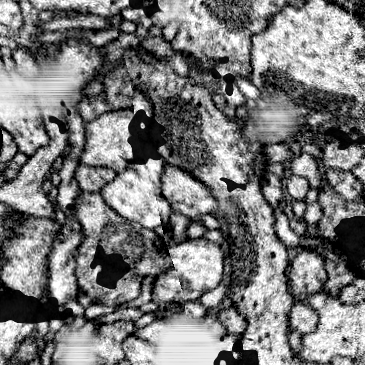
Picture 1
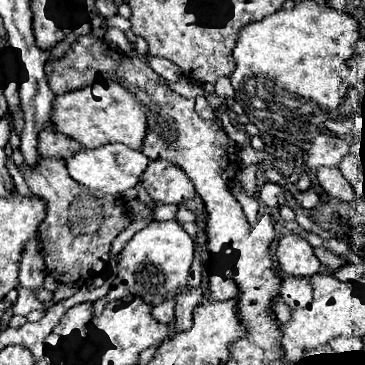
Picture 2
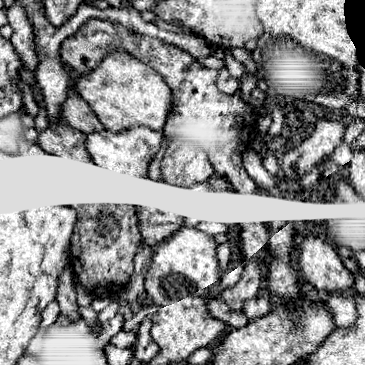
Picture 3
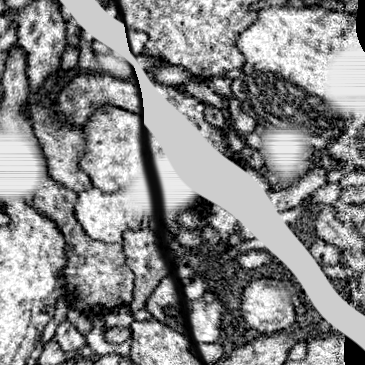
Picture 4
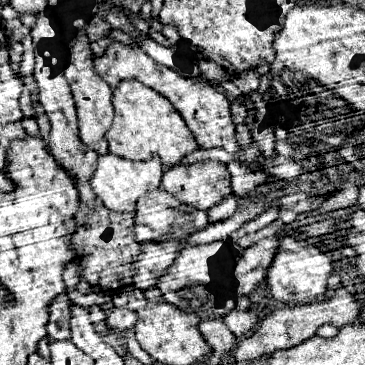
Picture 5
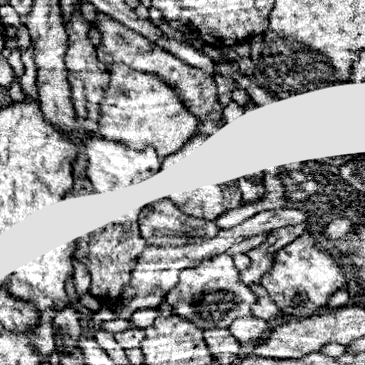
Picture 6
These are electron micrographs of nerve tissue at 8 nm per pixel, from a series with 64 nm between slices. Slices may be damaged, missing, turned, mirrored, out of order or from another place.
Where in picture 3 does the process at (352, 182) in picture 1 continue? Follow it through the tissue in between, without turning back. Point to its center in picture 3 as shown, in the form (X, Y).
(364, 174)

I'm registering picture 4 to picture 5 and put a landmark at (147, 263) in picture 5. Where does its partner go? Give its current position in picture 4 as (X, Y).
(137, 285)

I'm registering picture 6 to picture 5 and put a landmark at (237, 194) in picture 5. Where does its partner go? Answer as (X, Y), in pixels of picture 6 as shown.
(243, 211)

